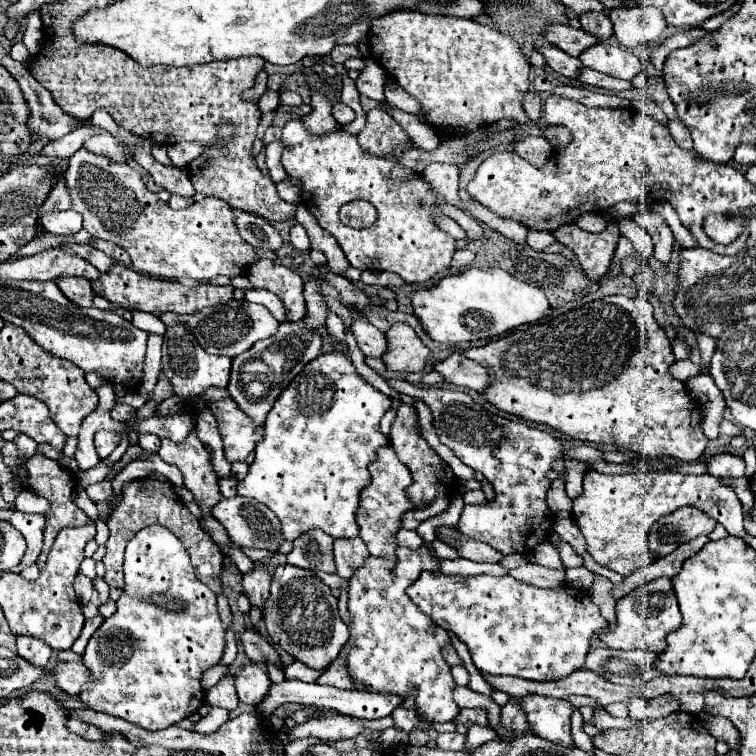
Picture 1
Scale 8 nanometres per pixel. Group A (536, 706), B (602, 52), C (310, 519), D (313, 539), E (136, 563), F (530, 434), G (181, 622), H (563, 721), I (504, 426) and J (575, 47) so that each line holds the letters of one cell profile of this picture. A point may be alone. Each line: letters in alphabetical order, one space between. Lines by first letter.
A H
B
C
D
E G
F I
J

